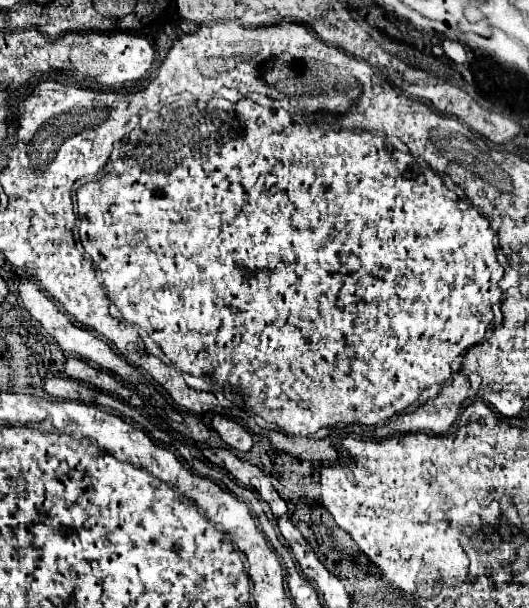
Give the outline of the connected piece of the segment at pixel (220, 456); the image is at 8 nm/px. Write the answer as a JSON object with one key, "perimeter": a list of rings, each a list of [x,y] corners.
{"perimeter":[[[203,449],[203,455],[211,459],[211,463],[225,467],[235,479],[239,479],[243,485],[253,487],[273,509],[273,515],[285,515],[287,503],[279,497],[267,475],[253,463],[237,457],[229,449]]]}

